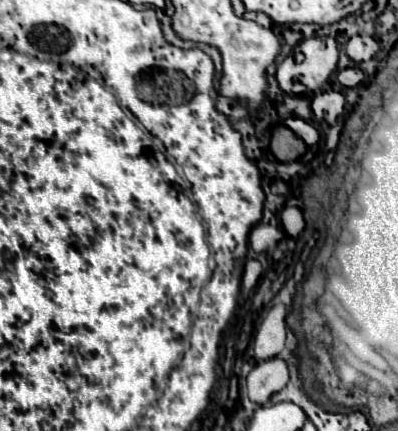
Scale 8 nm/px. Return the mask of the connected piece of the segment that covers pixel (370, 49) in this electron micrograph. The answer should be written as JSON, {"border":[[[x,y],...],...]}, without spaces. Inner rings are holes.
{"border":[[[355,35],[347,43],[347,55],[355,63],[369,61],[377,53],[377,49],[379,49],[379,43],[371,35]]]}

